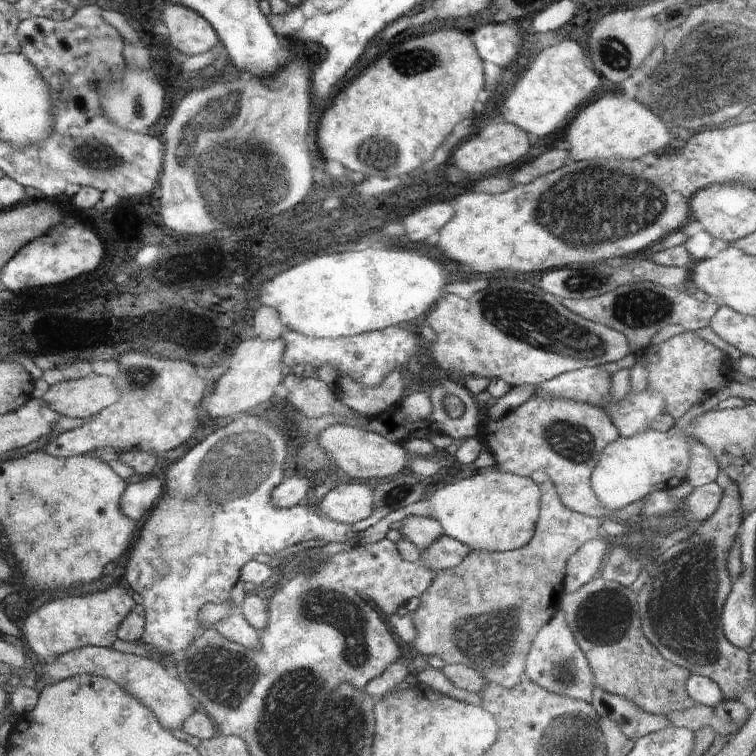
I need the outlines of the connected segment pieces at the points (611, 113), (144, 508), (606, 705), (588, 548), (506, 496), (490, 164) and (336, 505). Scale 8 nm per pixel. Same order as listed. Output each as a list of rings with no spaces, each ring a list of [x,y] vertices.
[[[612,94],[602,96],[592,104],[583,106],[581,112],[564,130],[563,140],[568,144],[568,160],[594,160],[594,158],[618,160],[618,156],[624,160],[626,158],[634,160],[648,152],[672,148],[666,146],[672,140],[672,134],[662,118],[654,116],[648,108],[644,108],[636,100],[622,100]]]
[[[144,478],[140,482],[130,483],[130,490],[122,498],[122,510],[130,514],[130,518],[140,520],[144,514],[162,498],[162,484],[156,478]]]
[[[595,688],[591,706],[598,715],[613,719],[625,732],[625,735],[637,742],[642,736],[664,730],[668,726],[666,715],[652,715],[638,708],[632,700],[614,696]]]
[[[603,535],[586,541],[568,560],[564,583],[565,593],[571,594],[597,575],[599,564],[608,548]]]
[[[486,468],[468,478],[460,478],[450,484],[436,487],[412,505],[406,508],[406,514],[435,518],[443,528],[443,532],[471,549],[505,553],[521,549],[529,544],[536,534],[537,522],[540,518],[542,494],[540,487],[530,477],[523,477],[502,471]]]
[[[498,118],[497,121],[484,126],[484,130],[480,130],[476,136],[468,138],[466,142],[462,142],[454,150],[454,164],[462,172],[486,176],[486,172],[492,172],[492,170],[500,171],[500,168],[512,169],[512,164],[518,162],[528,152],[528,148],[530,148],[528,133],[514,123],[503,122]]]
[[[336,481],[321,500],[321,513],[330,520],[347,525],[364,520],[374,509],[373,484],[346,484]]]

